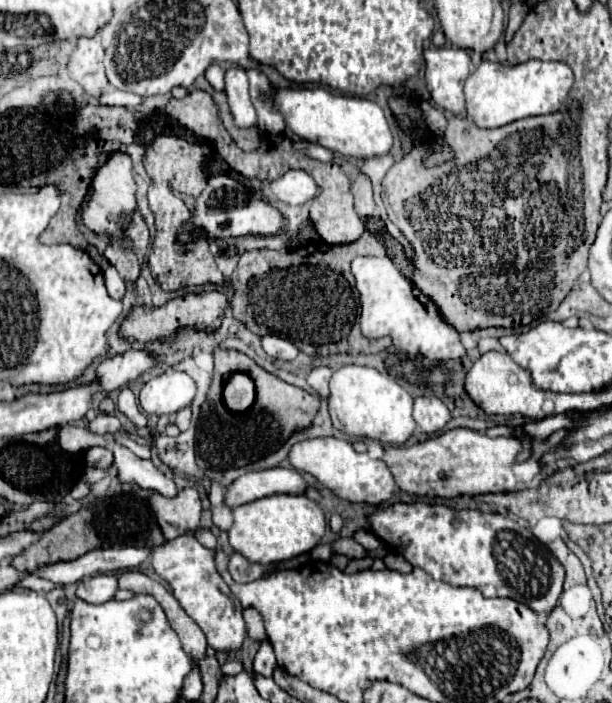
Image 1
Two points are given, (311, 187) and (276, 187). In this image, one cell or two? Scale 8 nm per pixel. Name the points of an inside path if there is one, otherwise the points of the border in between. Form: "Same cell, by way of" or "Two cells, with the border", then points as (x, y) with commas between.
Same cell, by way of (293, 187)

